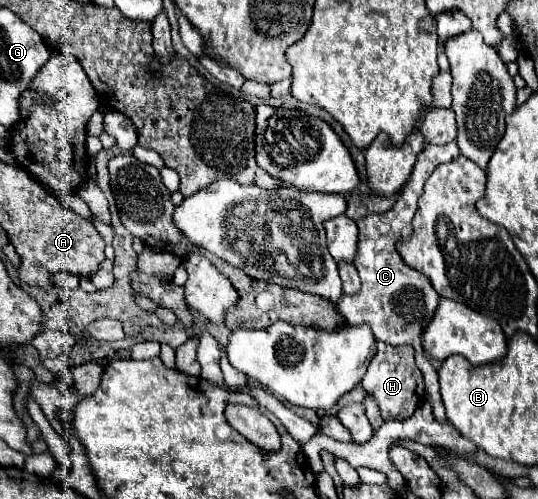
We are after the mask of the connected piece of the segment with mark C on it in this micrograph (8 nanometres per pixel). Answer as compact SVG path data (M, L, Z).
M450 142L444 146L430 146L428 144L418 154L412 176L406 182L406 186L402 188L402 196L396 200L396 204L380 216L366 216L366 218L356 220L356 224L360 228L360 240L358 240L358 254L356 254L354 266L360 274L362 290L352 298L342 296L336 302L338 312L344 316L344 320L348 324L354 324L354 326L356 324L368 324L372 328L376 340L382 340L384 344L390 344L390 346L410 344L414 348L416 364L420 366L420 370L424 374L426 400L432 404L434 416L438 422L446 422L446 416L444 416L444 406L442 406L440 392L438 392L438 374L430 366L428 358L424 356L422 332L424 332L424 326L428 326L428 322L432 320L432 314L436 312L440 296L430 286L432 282L428 282L428 278L424 278L424 274L420 274L418 270L412 270L400 258L400 252L396 250L396 242L400 242L400 238L412 236L412 218L416 214L418 198L424 192L424 182L428 180L432 170L438 164L456 160L458 156L460 156L460 148L456 146L456 142Z

